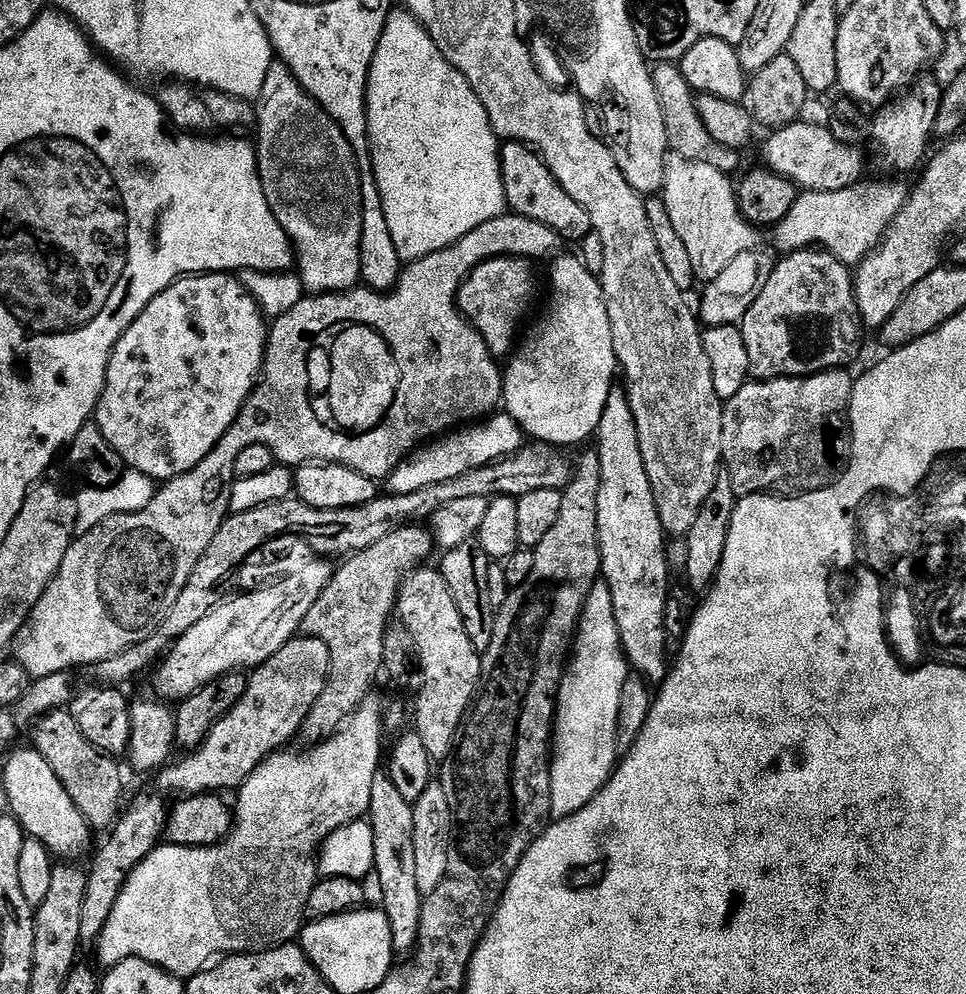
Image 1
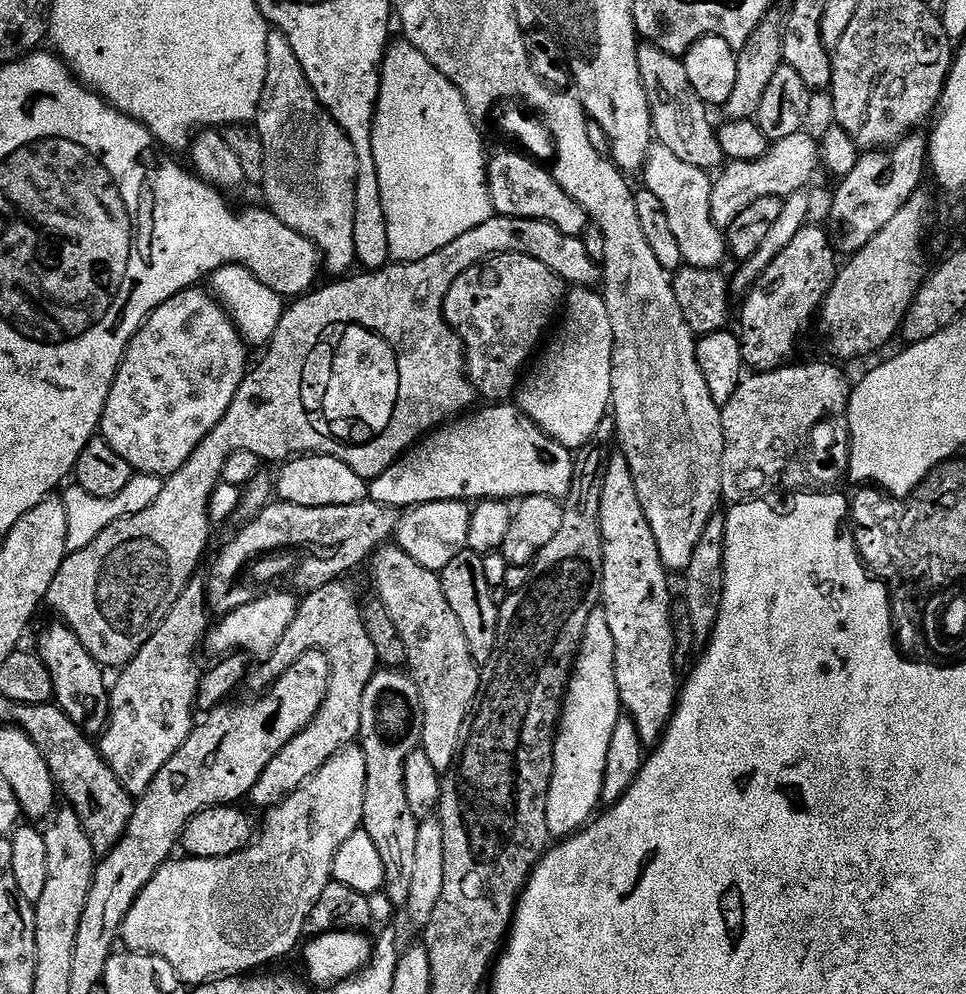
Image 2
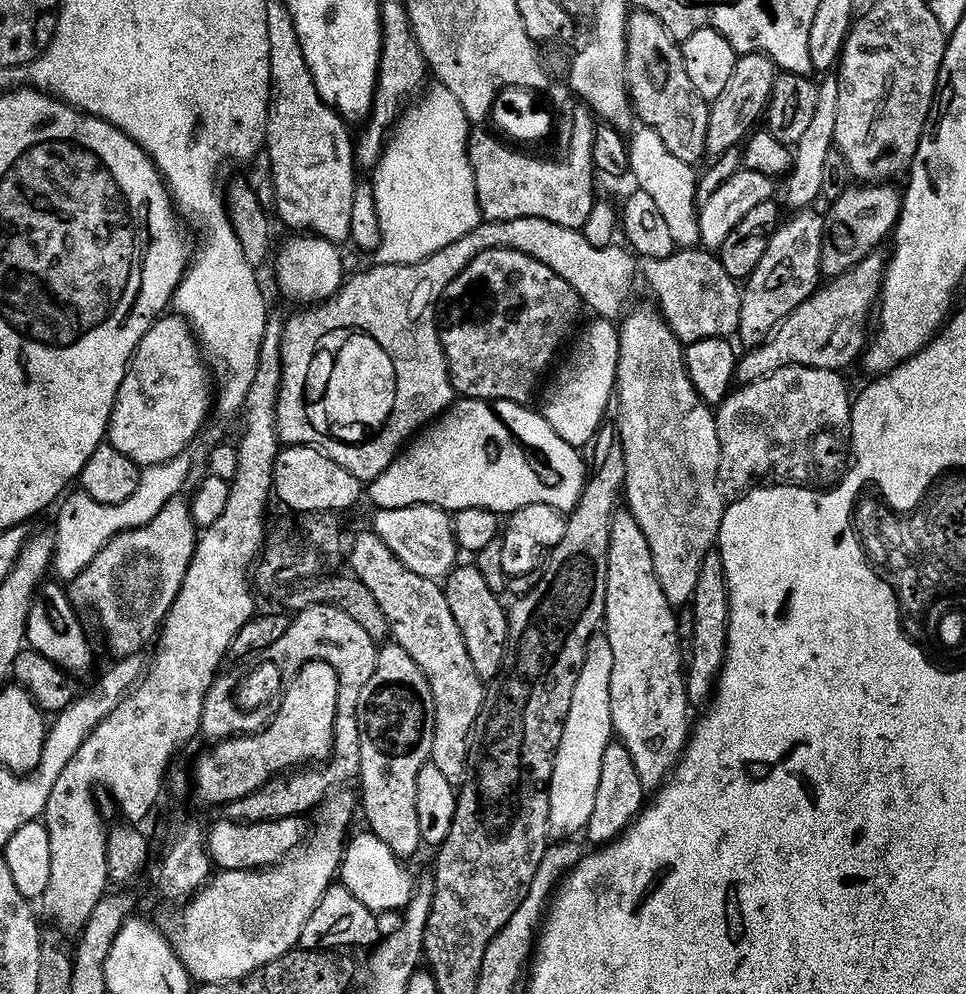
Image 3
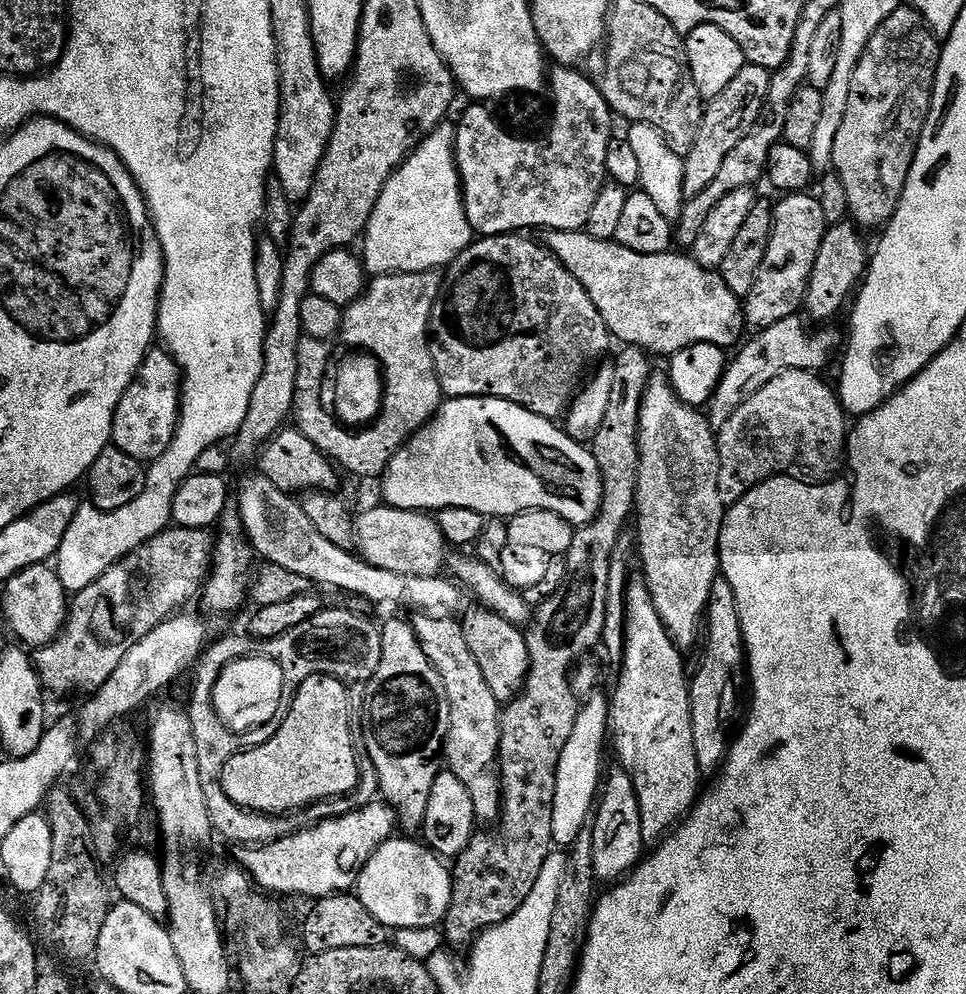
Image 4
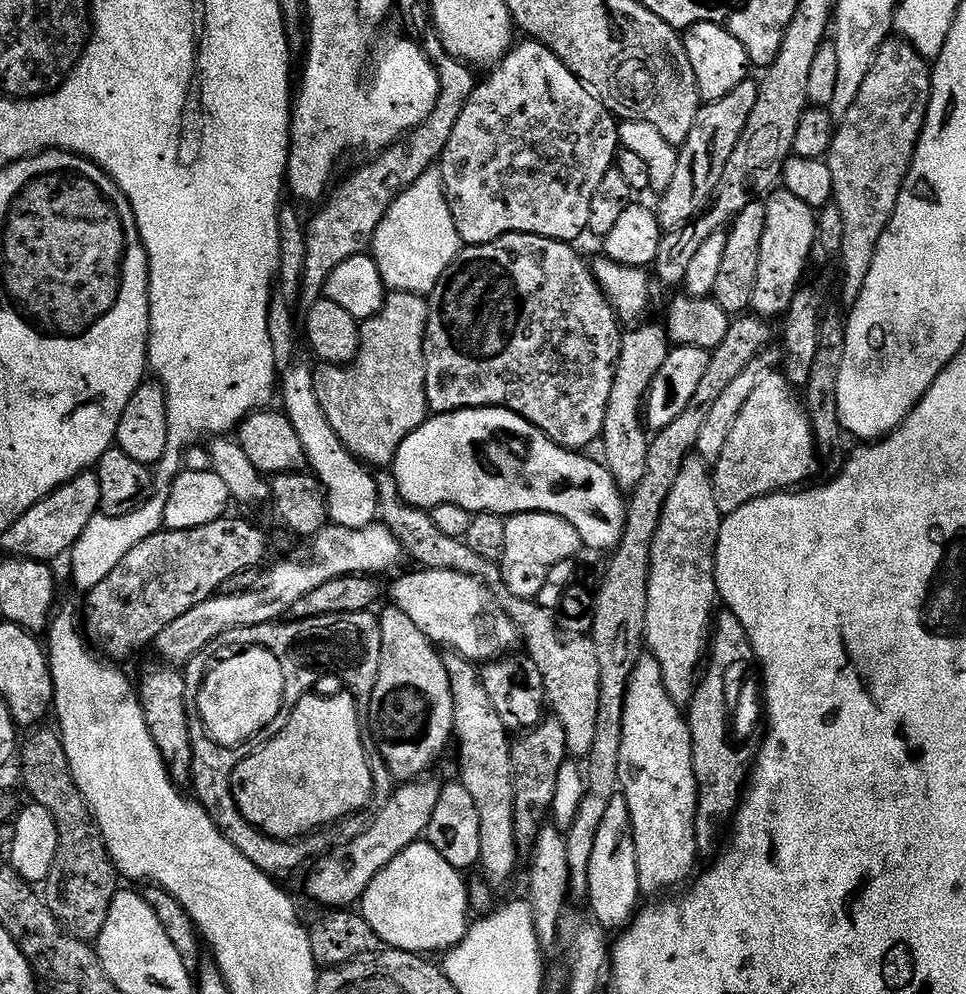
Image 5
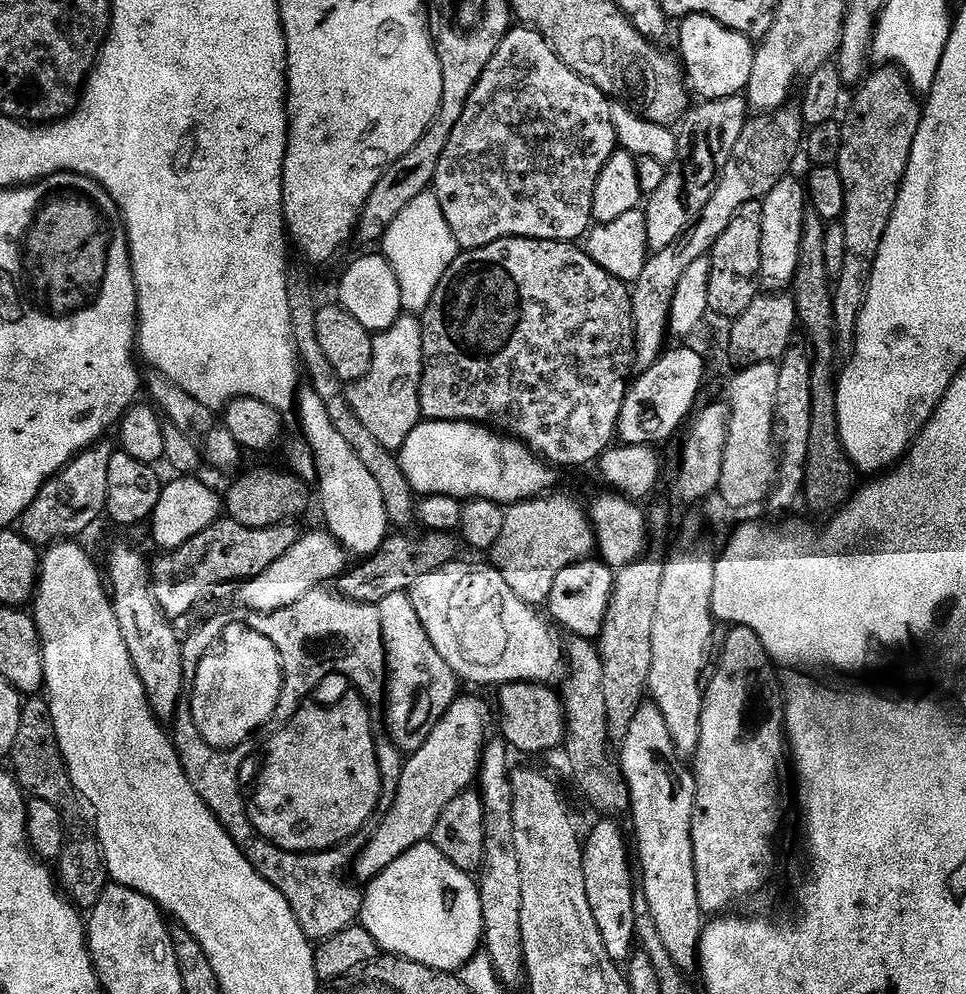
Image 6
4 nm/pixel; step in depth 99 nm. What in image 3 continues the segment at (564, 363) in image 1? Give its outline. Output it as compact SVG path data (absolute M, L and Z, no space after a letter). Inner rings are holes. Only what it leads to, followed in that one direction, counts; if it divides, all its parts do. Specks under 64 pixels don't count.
M592 318L588 325L575 337L576 345L572 353L555 369L551 377L552 385L544 396L542 414L550 422L552 432L558 434L570 446L578 450L595 438L604 424L604 415L608 412L608 403L613 403L617 395L616 375L620 361L620 329L611 320Z

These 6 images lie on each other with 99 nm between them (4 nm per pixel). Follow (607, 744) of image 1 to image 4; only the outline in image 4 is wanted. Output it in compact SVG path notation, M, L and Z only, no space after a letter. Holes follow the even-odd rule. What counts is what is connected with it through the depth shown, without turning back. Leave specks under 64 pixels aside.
M593 692L581 703L580 713L574 722L574 734L570 734L566 750L562 750L562 758L558 762L552 835L552 843L556 846L571 846L575 842L578 834L589 823L598 800L598 791L602 786L600 762L604 758L604 739L610 736L610 700L602 692Z

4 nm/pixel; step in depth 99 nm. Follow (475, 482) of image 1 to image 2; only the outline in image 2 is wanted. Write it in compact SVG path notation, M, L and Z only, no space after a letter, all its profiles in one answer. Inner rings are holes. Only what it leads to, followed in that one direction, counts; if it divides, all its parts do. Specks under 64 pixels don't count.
M371 498L354 502L354 506L294 506L285 500L267 504L255 518L239 525L236 537L213 562L206 575L206 603L216 614L248 605L255 599L255 591L238 586L232 592L236 579L243 572L245 575L249 565L261 557L292 548L300 551L292 579L303 590L321 588L347 577L347 572L354 571L363 560L365 563L377 548L395 537L401 515L401 509L379 504Z

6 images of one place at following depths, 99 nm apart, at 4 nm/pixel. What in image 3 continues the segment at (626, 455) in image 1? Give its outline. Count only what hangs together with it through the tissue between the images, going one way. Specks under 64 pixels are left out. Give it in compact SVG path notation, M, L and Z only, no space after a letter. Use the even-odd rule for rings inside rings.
M617 511L610 526L603 623L610 650L614 650L610 714L615 735L630 750L646 790L659 789L671 777L690 739L686 656L680 653L676 612L658 582L654 554L650 554L650 542L646 542L642 526L638 526L631 512Z

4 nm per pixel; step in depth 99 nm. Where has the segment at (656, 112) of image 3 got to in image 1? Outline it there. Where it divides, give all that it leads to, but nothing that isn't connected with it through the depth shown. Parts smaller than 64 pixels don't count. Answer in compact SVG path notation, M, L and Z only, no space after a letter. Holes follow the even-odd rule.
M672 62L657 64L651 69L654 82L654 94L658 94L658 106L662 106L662 122L666 122L666 138L669 149L682 158L690 158L690 162L703 162L705 166L714 166L714 170L735 173L740 164L741 153L730 146L722 146L716 141L710 130L698 118L696 99L692 88L686 82L682 70Z

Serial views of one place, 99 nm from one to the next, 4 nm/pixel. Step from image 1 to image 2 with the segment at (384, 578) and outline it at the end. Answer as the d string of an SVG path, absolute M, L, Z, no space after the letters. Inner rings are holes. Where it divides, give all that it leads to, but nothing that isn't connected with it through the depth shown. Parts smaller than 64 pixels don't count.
M339 579L321 588L311 589L305 595L308 597L299 601L294 622L290 622L290 630L282 634L282 642L278 642L272 655L261 663L264 664L261 668L253 667L248 673L246 684L249 689L252 687L260 688L256 690L267 690L307 652L326 654L332 667L328 693L318 714L289 744L282 746L282 750L272 759L270 766L262 770L258 782L253 786L250 800L253 800L260 810L281 804L288 795L297 792L310 777L318 774L318 770L322 770L322 766L326 766L326 762L330 762L334 754L359 741L362 694L366 694L370 678L378 671L378 661L374 642L364 631L361 601L356 601L355 590L344 583L348 582Z

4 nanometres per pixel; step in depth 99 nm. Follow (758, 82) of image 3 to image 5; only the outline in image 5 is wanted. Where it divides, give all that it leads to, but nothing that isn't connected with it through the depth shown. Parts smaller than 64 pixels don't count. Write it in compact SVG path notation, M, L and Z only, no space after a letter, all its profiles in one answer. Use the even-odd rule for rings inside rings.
M749 78L734 86L734 90L726 94L726 98L718 98L701 107L698 118L694 118L694 126L690 126L690 136L678 149L680 157L674 170L674 178L668 189L659 193L660 205L655 205L654 208L656 217L660 219L661 229L685 227L708 207L708 201L715 194L722 178L722 170L726 170L726 162L730 162L730 154L734 154L734 146L738 146L742 130L746 130L750 110L754 110L754 102L758 102L759 89L759 83Z

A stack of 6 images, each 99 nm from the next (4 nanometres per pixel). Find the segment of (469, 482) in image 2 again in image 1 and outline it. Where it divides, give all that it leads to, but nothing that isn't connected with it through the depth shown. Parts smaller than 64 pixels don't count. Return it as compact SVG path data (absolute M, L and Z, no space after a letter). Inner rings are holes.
M493 414L471 426L461 427L453 430L423 446L417 447L394 471L386 477L387 491L393 496L398 494L414 494L414 490L422 490L426 486L434 486L442 482L450 482L450 478L458 478L472 470L484 468L488 464L493 464L496 460L503 460L506 456L513 456L520 451L525 443L526 437L520 428L506 414Z

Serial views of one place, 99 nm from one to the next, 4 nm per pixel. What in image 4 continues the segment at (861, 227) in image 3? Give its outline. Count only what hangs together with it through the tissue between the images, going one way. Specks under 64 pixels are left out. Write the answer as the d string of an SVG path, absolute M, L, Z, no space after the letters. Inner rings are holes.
M845 222L829 227L822 238L822 246L818 246L818 258L814 258L814 270L810 274L808 293L804 296L803 311L808 312L807 319L813 325L824 326L832 320L849 303L850 297L857 291L858 285L863 281L870 263L870 248L864 245L861 229L855 223Z

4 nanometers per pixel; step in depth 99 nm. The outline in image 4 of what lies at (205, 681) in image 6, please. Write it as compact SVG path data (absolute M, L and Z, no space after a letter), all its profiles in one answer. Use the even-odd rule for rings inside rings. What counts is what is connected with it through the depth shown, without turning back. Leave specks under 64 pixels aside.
M251 656L235 660L224 668L212 692L216 716L232 732L239 733L273 723L283 707L285 687L282 668L273 659Z

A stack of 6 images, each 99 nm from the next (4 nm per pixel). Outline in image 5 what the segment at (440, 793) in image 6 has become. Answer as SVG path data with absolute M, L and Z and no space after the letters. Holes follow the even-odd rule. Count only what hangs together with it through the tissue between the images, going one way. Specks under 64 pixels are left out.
M421 778L401 783L393 791L392 797L385 804L379 805L380 813L373 818L372 825L365 832L358 833L349 844L341 848L333 847L323 853L311 865L313 868L308 876L308 892L318 903L325 904L323 907L328 910L348 910L359 905L370 882L374 882L374 878L378 878L378 874L386 870L386 866L390 866L390 862L394 862L402 850L417 843L427 833L442 787L441 781L432 779Z

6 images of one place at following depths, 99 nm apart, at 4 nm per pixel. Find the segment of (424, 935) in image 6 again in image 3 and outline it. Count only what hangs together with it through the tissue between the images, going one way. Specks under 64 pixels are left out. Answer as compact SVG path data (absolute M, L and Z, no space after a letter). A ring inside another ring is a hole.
M367 830L361 832L361 836L353 835L347 841L338 873L339 879L343 887L348 888L350 894L354 894L354 898L358 898L358 902L362 902L362 906L366 906L372 912L385 914L384 912L397 911L396 913L399 913L407 908L412 900L414 876L412 880L411 874L404 869L407 868L405 861L399 860L394 850L390 850L390 846L382 842L382 838Z

